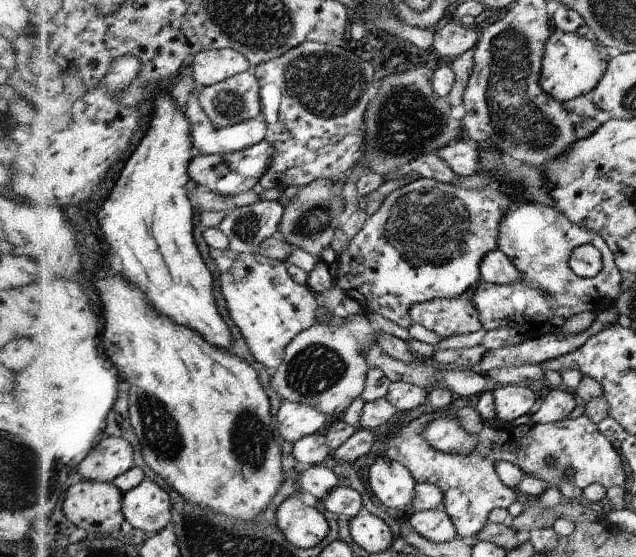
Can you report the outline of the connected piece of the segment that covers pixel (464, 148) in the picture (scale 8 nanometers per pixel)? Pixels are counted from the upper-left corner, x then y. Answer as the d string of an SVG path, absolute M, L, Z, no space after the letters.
M461 137L436 154L458 176L472 176L480 173L480 149L477 143Z

